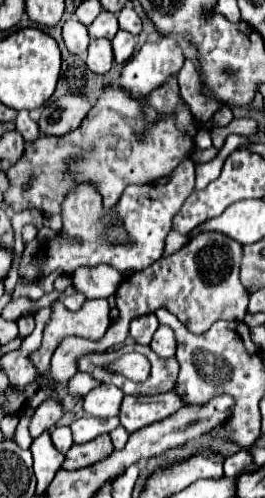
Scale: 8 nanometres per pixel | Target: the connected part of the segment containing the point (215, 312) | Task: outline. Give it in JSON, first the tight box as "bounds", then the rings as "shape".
{"bounds":[49,232,249,384],"shape":[[[205,232],[193,236],[177,254],[169,258],[159,258],[149,268],[127,276],[115,294],[121,318],[109,326],[107,336],[97,342],[89,342],[83,338],[65,338],[53,352],[49,376],[57,384],[67,384],[77,374],[75,360],[79,356],[95,350],[109,350],[111,346],[121,344],[129,336],[129,322],[133,318],[153,314],[159,308],[167,308],[171,314],[175,314],[193,334],[207,332],[217,320],[233,318],[235,322],[241,322],[245,318],[249,300],[249,294],[239,282],[241,250],[243,246],[239,242],[233,242],[233,238],[225,238],[225,234]]]}

